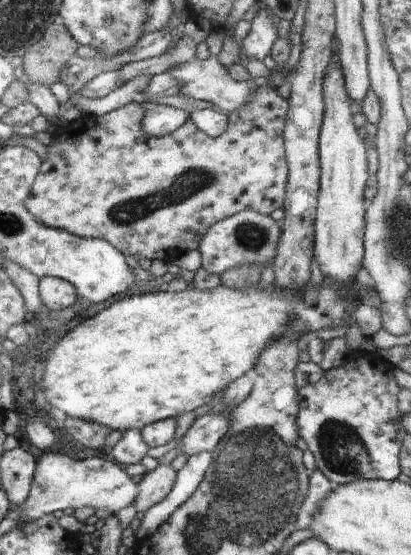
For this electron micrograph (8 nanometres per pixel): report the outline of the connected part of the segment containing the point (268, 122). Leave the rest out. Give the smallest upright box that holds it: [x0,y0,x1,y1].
[26,85,289,262]

